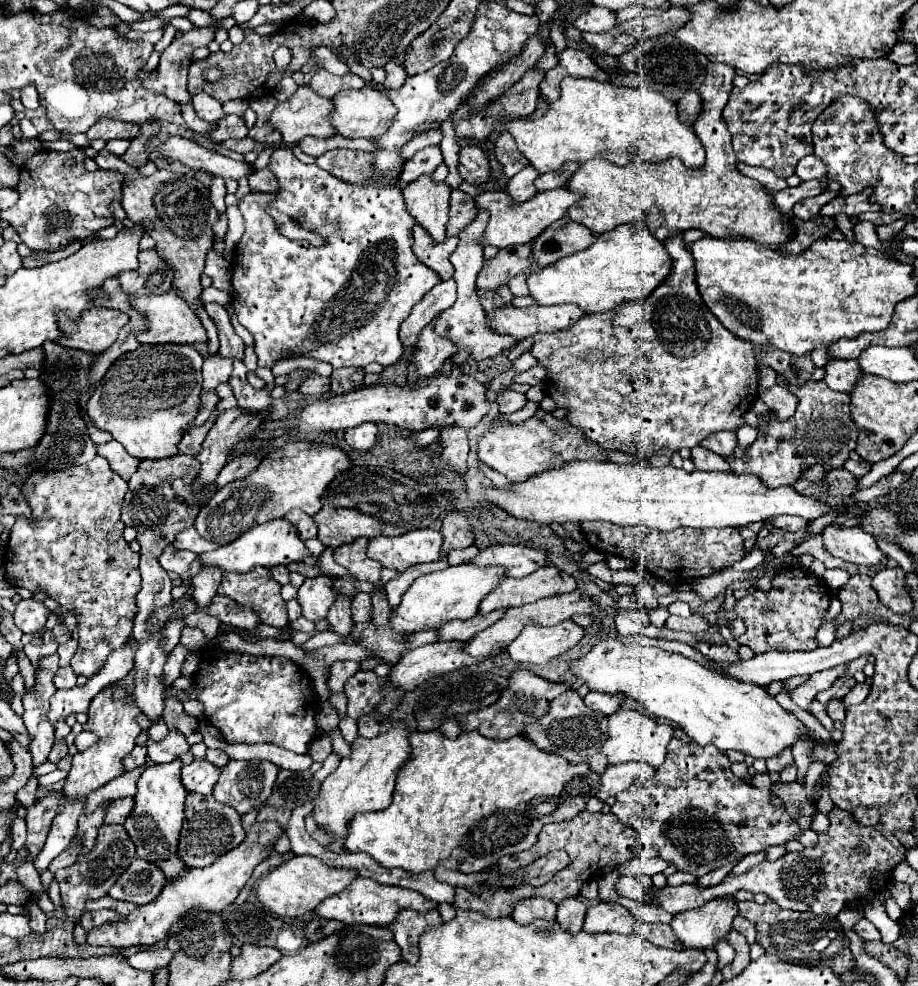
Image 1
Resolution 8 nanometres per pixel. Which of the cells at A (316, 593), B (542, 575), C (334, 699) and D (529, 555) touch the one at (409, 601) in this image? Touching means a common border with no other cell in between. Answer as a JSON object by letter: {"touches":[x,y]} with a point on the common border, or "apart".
{"A":"apart","B":{"touches":[487,594]},"C":"apart","D":{"touches":[486,566]}}

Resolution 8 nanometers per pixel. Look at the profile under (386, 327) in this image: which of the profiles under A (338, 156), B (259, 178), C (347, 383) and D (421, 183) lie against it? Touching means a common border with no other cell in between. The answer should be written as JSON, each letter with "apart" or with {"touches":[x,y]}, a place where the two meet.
{"A":{"touches":[340,178]},"B":{"touches":[275,183]},"C":{"touches":[348,367]},"D":{"touches":[406,206]}}

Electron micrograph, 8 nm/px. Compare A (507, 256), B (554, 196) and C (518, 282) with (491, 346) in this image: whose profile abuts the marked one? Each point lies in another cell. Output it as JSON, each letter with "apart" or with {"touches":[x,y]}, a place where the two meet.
{"A":{"touches":[477,274]},"B":{"touches":[483,229]},"C":"apart"}

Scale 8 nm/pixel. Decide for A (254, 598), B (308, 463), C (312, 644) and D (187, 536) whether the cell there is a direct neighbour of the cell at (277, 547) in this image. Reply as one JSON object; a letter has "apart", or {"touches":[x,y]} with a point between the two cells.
{"A":{"touches":[246,572]},"B":{"touches":[250,528]},"C":"apart","D":{"touches":[209,551]}}

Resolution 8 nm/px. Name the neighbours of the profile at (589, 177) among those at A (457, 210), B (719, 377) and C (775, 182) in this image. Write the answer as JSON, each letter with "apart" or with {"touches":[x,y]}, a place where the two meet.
{"A":"apart","B":{"touches":[673,235]},"C":{"touches":[751,178]}}

